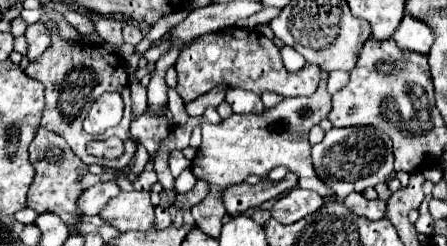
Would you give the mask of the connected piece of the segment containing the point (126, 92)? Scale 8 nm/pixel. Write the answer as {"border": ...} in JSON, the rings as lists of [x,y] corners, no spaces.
{"border":[[[47,22],[47,28],[51,30],[51,36],[53,36],[53,44],[49,50],[45,50],[41,54],[41,58],[33,60],[27,68],[25,68],[25,74],[33,80],[39,80],[43,82],[45,86],[45,112],[43,112],[43,120],[41,120],[41,126],[63,136],[67,140],[67,144],[71,146],[71,150],[79,156],[81,162],[85,164],[99,164],[99,166],[109,166],[109,168],[125,168],[135,150],[137,145],[130,139],[126,142],[123,156],[119,160],[103,160],[103,158],[95,158],[95,156],[87,156],[85,152],[85,144],[89,142],[89,134],[85,134],[83,130],[83,118],[85,114],[89,112],[93,100],[107,92],[107,90],[115,90],[119,92],[124,102],[124,114],[122,121],[124,124],[118,124],[115,127],[109,128],[104,138],[116,135],[119,138],[126,138],[128,133],[128,125],[130,128],[130,121],[132,120],[131,109],[131,91],[129,88],[129,80],[127,80],[127,70],[125,70],[125,62],[115,56],[115,54],[109,54],[105,48],[97,48],[97,46],[87,46],[87,44],[67,44],[59,38],[57,34],[57,26],[55,22]]]}

